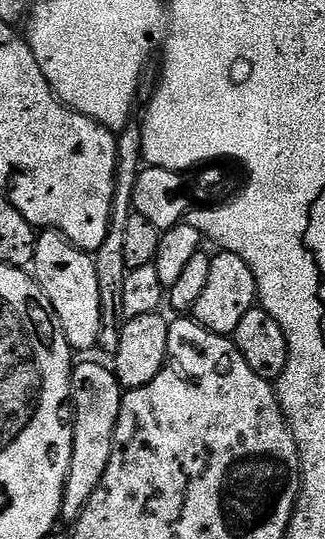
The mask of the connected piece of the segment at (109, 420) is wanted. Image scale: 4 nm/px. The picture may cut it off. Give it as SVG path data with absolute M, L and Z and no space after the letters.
M85 358L74 363L71 378L71 423L73 426L73 449L71 450L71 466L65 483L65 497L61 503L61 520L75 522L81 516L83 506L87 506L87 498L95 494L95 486L103 478L103 470L107 470L107 462L111 462L115 426L119 422L119 410L123 389L117 380L116 371L112 367L104 368L101 364Z

